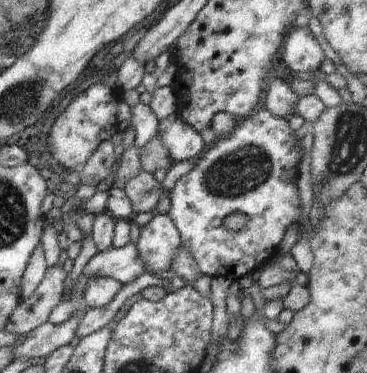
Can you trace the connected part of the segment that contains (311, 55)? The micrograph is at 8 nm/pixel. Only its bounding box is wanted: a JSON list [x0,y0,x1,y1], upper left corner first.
[280,27,326,72]

